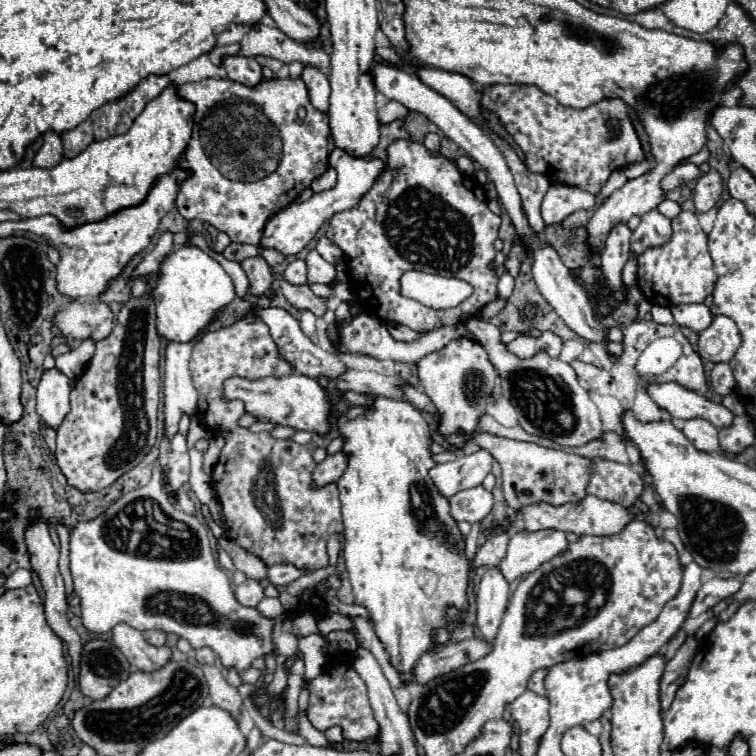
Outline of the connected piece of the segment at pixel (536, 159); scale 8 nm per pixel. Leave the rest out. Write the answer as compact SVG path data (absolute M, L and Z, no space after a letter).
M494 84L482 90L480 106L498 116L500 124L522 150L526 168L546 176L550 184L576 186L598 194L614 170L624 170L628 164L646 160L622 98L604 98L586 110L574 110L558 104L556 98L536 86Z

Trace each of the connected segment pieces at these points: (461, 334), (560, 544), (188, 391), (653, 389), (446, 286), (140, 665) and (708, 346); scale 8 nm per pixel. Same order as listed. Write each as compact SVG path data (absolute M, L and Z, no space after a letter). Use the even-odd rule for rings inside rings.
M358 314L358 316L352 318L352 322L348 326L338 326L338 336L340 336L340 344L346 346L350 352L366 354L366 356L372 356L372 358L378 358L378 360L398 360L398 362L412 362L412 364L418 362L424 354L430 354L430 352L444 348L450 340L474 338L474 334L464 324L456 324L456 326L442 326L440 330L420 334L420 338L416 342L396 342L388 334L386 324L380 322L372 314Z
M540 530L536 534L516 532L508 542L508 552L500 560L498 568L508 582L530 574L568 546L564 532Z
M168 342L164 366L164 436L172 440L178 434L182 416L198 414L198 392L188 368L194 342Z
M650 382L646 392L656 402L656 406L666 410L672 418L708 418L716 428L728 426L728 422L734 418L734 414L722 404L716 404L676 382Z
M408 270L402 274L400 294L424 306L446 310L464 302L468 294L472 294L472 286L468 286L468 282L460 282L458 278L444 278L420 270Z
M116 624L112 628L112 642L128 658L132 670L156 672L172 660L172 648L170 646L148 644L144 640L142 632L128 626L128 624Z
M716 316L714 322L700 334L698 354L706 362L730 362L742 344L736 322L728 316Z

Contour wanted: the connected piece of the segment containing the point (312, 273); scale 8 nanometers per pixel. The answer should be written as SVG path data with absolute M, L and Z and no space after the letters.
M310 250L308 256L304 258L308 264L308 282L318 282L318 284L330 284L336 276L334 264L326 262L316 250Z

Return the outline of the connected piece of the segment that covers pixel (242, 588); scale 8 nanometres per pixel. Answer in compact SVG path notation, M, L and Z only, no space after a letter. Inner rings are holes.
M246 580L244 584L240 584L240 586L234 588L234 594L236 594L236 600L242 606L252 608L252 606L256 606L264 598L264 592L262 590L264 588L256 580Z

